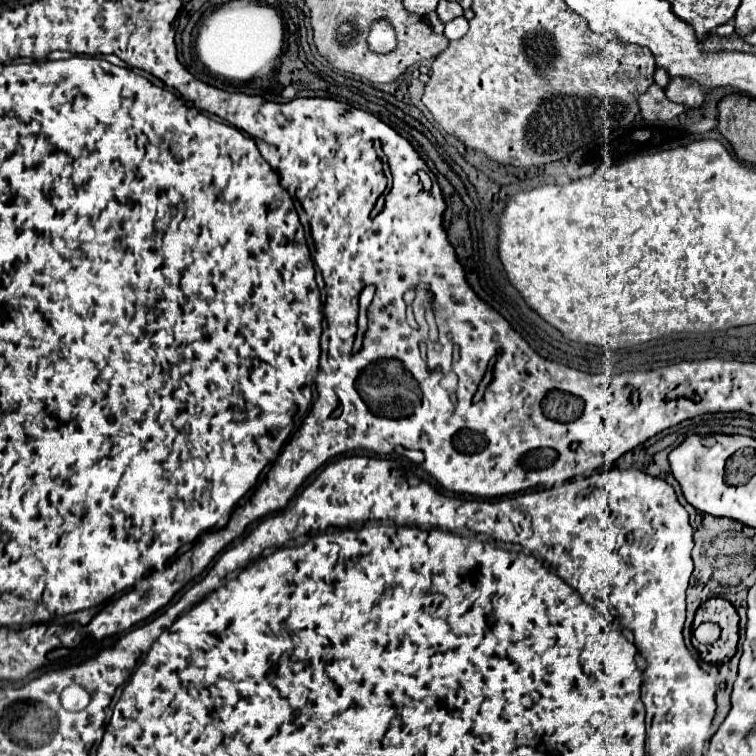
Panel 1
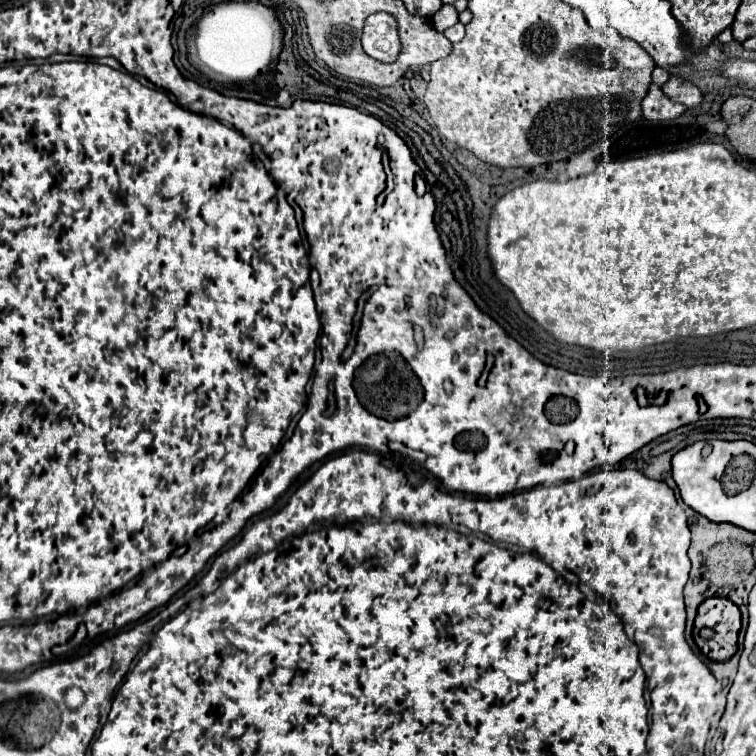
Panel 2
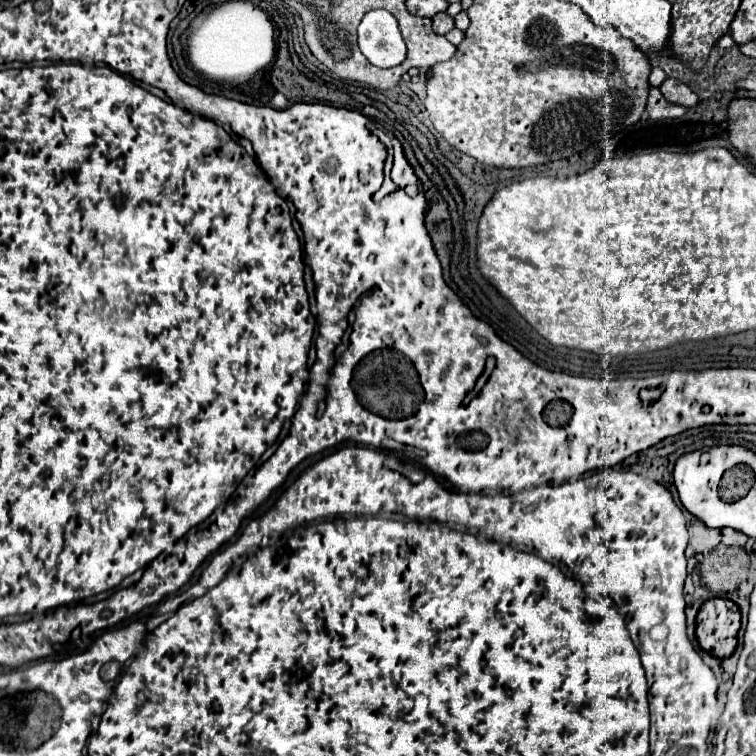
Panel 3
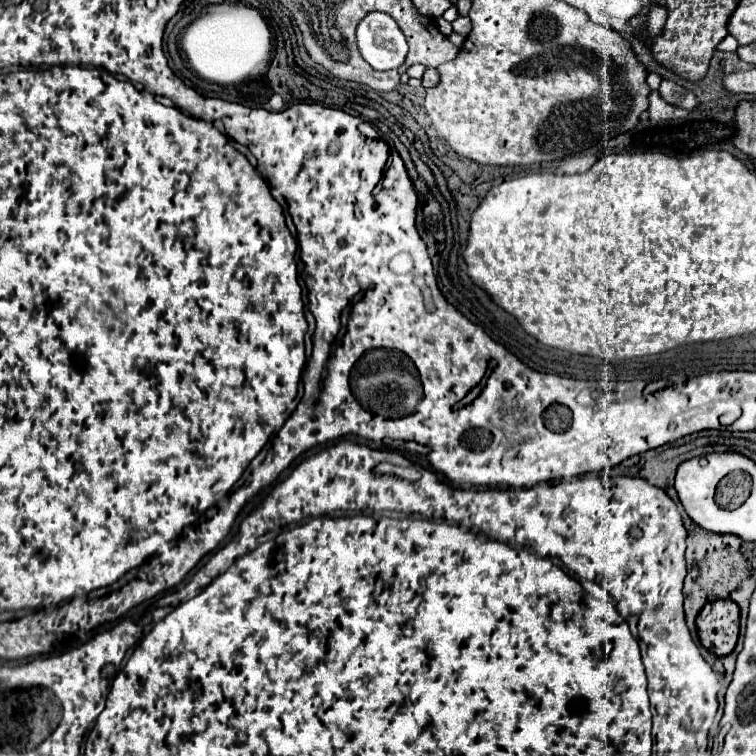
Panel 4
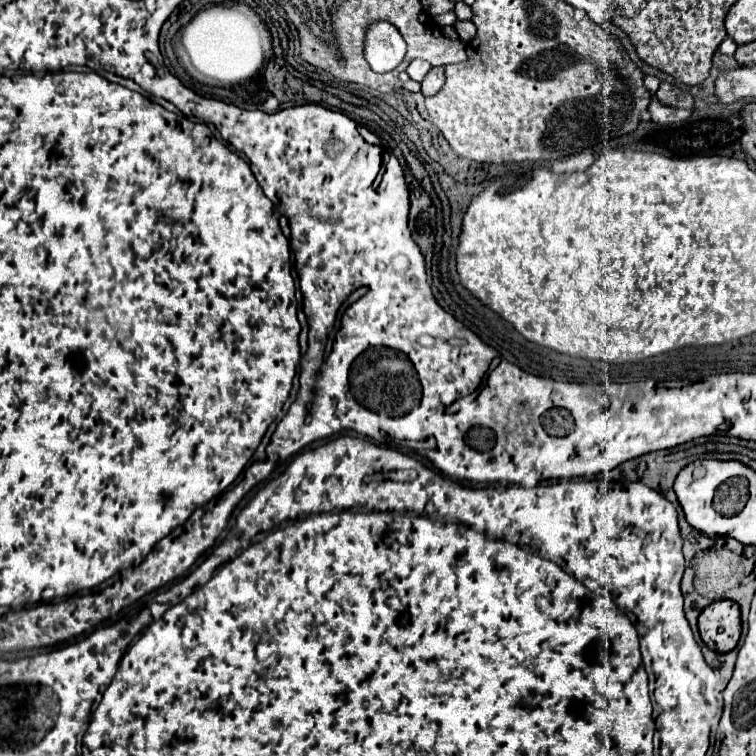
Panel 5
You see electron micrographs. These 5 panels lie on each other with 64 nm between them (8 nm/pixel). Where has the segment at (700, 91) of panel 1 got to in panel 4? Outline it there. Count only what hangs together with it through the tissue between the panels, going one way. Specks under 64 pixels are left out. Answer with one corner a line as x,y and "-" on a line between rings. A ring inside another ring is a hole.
662,80
660,88
658,88
658,94
664,98
664,102
672,104
672,106
678,106
678,108
686,108
686,110
694,110
698,106
696,102
696,96
692,92
688,92
686,88
678,86
676,82
672,80

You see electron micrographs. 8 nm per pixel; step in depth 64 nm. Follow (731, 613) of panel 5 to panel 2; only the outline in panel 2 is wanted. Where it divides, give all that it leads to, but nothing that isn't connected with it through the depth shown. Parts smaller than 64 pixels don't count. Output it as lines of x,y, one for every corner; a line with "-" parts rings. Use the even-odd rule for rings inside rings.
708,598
700,604
698,614
696,614
696,622
694,622
694,640
698,644
698,648
702,650
704,656
708,656
710,660
728,660
732,658
732,654
736,652
736,642
741,629
741,612
731,600
726,598
-
702,628
712,628
714,634
710,638
700,638
700,630

